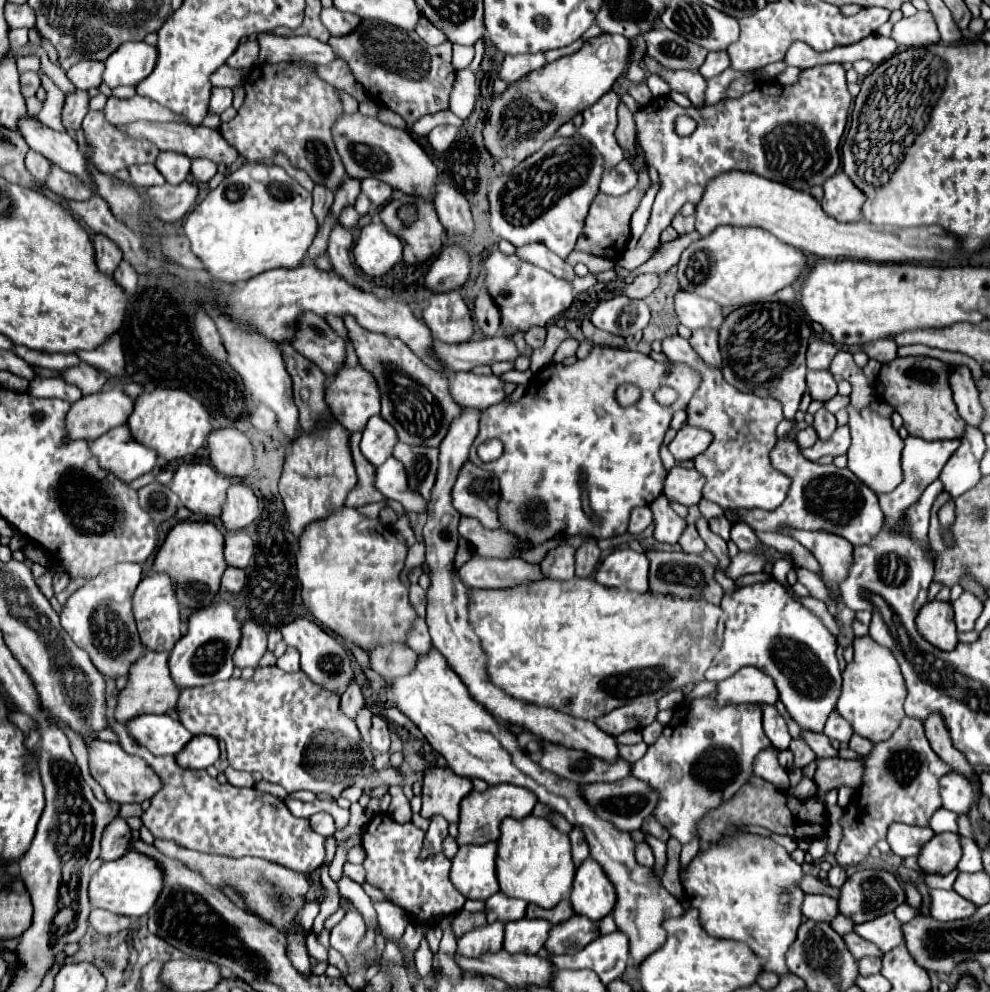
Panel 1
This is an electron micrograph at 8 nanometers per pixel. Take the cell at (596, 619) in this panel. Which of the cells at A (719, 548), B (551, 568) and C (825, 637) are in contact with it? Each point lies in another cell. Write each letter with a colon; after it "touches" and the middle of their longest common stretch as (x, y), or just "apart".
A: apart
B: touches (559, 580)
C: touches (720, 641)

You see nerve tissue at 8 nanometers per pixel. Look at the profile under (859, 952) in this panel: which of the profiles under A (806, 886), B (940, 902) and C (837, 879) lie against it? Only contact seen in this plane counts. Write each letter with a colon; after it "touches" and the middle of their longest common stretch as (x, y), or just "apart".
A: apart
B: apart
C: apart

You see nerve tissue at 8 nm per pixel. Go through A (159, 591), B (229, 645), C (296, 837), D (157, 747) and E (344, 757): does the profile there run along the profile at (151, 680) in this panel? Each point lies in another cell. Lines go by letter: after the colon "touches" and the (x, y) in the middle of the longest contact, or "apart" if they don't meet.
A: touches (158, 651)
B: touches (170, 673)
C: touches (118, 720)
D: touches (146, 713)
E: touches (178, 699)

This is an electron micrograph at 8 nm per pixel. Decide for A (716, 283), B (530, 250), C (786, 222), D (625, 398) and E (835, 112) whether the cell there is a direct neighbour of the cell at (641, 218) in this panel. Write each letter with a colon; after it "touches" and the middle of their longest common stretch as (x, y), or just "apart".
A: apart
B: apart
C: apart
D: apart
E: touches (648, 220)

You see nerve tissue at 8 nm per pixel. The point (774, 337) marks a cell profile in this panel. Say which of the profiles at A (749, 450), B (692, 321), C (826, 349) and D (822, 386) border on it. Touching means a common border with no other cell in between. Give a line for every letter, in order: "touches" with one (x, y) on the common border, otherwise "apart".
A: touches (752, 393)
B: touches (723, 322)
C: touches (806, 353)
D: touches (805, 380)

